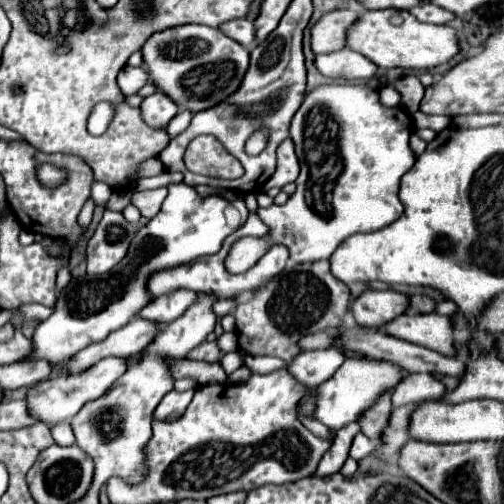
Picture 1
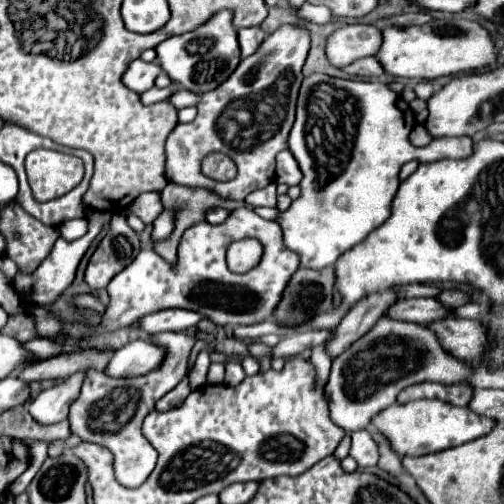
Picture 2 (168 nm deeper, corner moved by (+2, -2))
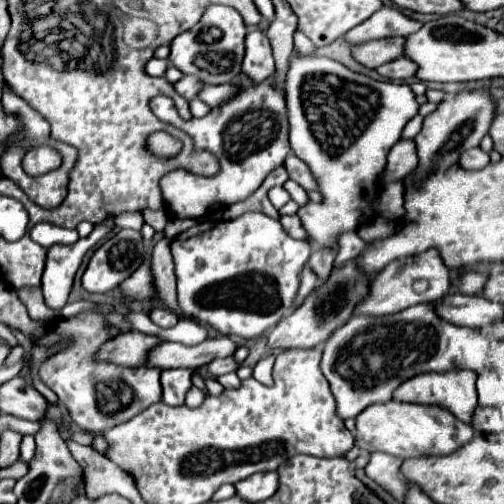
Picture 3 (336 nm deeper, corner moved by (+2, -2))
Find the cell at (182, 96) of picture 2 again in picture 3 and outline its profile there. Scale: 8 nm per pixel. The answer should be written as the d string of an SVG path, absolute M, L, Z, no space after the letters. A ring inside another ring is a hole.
M204 85L204 89L200 89L200 101L204 101L208 107L216 107L220 103L224 103L226 99L230 99L234 93L238 91L238 87L234 85Z

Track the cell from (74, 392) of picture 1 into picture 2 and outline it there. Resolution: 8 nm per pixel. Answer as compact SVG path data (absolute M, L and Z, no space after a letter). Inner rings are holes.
M132 341L116 351L112 365L108 365L106 375L112 377L138 377L146 375L162 365L166 359L166 349L154 345L152 341Z

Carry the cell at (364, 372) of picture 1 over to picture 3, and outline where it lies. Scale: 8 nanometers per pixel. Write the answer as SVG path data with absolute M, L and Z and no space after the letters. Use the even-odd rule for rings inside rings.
M422 303L394 315L352 317L326 341L320 369L336 399L336 415L346 421L374 403L392 399L394 389L408 381L408 377L432 371L446 373L452 369L484 373L494 371L496 361L486 349L486 339L480 331L450 325L432 313L432 303Z

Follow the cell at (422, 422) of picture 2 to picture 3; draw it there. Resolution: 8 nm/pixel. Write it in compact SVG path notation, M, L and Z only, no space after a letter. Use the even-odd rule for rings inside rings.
M394 399L370 405L356 417L356 445L360 449L384 451L400 459L448 455L450 451L460 449L460 445L472 441L474 435L476 435L474 427L464 421L456 421L456 417L448 413L448 409L402 403Z

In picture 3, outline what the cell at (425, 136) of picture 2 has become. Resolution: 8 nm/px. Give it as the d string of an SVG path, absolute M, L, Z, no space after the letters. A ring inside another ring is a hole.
M402 139L388 153L388 167L384 171L384 181L382 183L392 181L392 179L404 179L416 167L418 167L416 143L414 143L414 139Z

